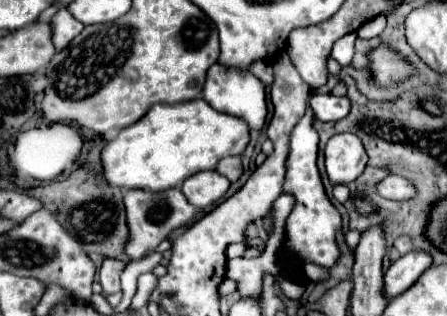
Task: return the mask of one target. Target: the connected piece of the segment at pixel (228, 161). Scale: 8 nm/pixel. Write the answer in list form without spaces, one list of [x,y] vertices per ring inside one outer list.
[[[225,157],[223,161],[219,161],[217,165],[217,171],[221,175],[225,175],[229,181],[237,181],[243,173],[243,167],[241,167],[241,159],[239,157]]]

